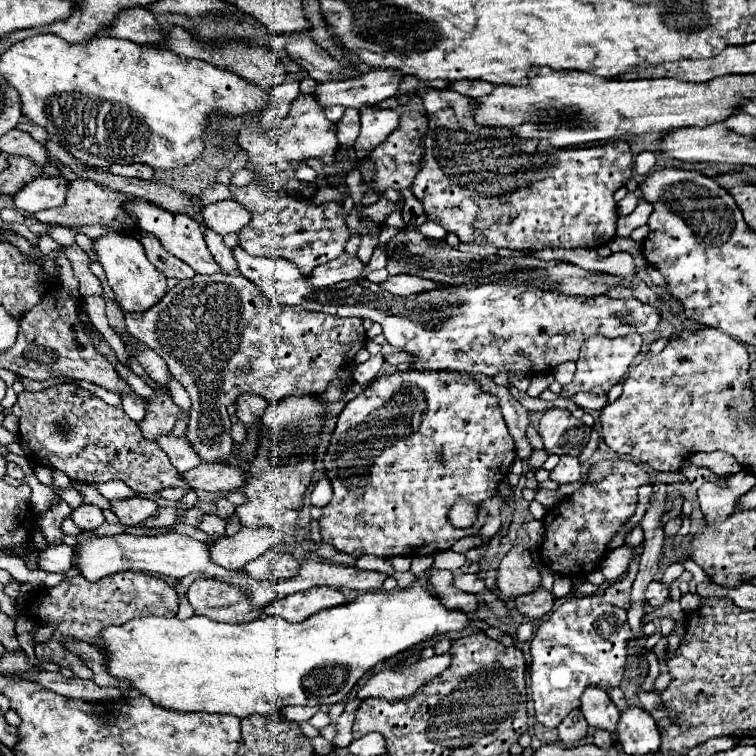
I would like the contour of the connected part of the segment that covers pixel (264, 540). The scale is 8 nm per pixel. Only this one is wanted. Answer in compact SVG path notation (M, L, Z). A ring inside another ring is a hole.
M242 527L236 535L218 539L210 545L210 559L212 563L224 569L242 569L248 561L260 557L264 551L280 543L282 533L262 529L248 529Z

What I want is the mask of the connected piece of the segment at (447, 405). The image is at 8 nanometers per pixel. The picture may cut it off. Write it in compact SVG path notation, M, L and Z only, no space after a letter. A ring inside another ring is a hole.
M416 369L382 375L358 393L338 417L336 431L324 457L334 497L324 507L324 515L318 521L320 535L324 543L352 557L378 555L390 559L398 555L412 557L446 551L458 539L478 535L488 517L488 511L480 509L472 527L454 529L448 523L448 509L458 499L478 503L494 497L498 483L506 479L514 459L514 441L500 413L496 395L482 391L472 375Z

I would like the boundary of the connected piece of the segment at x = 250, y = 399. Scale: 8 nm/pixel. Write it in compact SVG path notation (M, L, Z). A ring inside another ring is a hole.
M242 393L236 399L236 415L246 427L256 425L260 421L260 417L264 415L266 407L268 407L268 401L254 393Z

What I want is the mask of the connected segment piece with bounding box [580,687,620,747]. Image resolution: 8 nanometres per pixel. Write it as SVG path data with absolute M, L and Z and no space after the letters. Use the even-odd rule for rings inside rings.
M588 687L582 695L582 707L580 711L584 713L586 721L594 729L604 729L610 733L614 745L618 747L618 735L616 735L616 725L620 721L620 711L616 705L610 701L606 691L598 687Z

